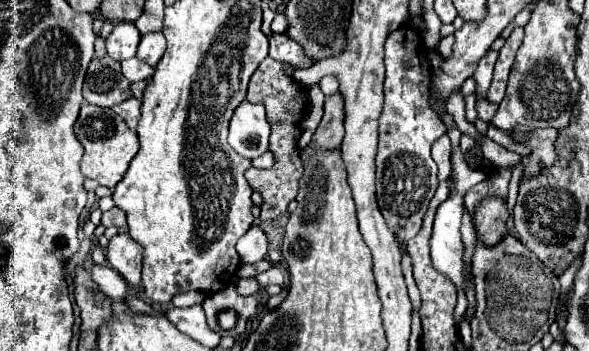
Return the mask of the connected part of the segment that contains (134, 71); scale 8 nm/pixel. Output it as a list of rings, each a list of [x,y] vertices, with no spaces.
[[[129,58],[121,62],[123,66],[123,74],[125,78],[129,78],[129,82],[137,82],[137,80],[149,80],[155,72],[155,68],[151,68],[149,64],[141,62],[139,58]]]

